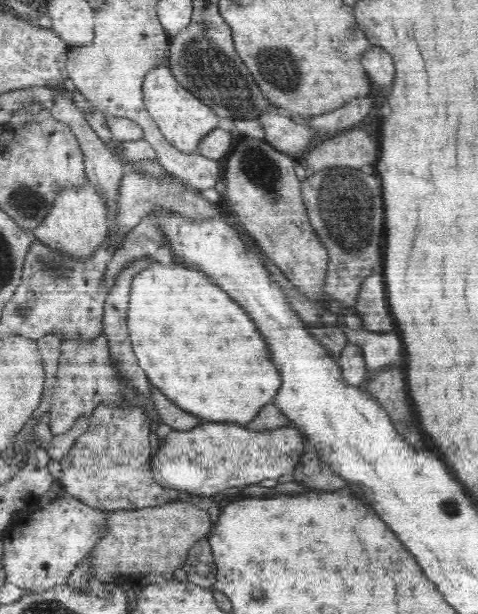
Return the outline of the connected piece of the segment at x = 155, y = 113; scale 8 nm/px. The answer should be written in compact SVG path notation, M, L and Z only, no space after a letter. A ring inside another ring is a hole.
M160 61L160 67L154 73L147 73L143 80L142 92L146 111L163 137L176 149L186 154L196 154L200 141L217 129L219 115L197 99L188 88L184 88L169 69Z

